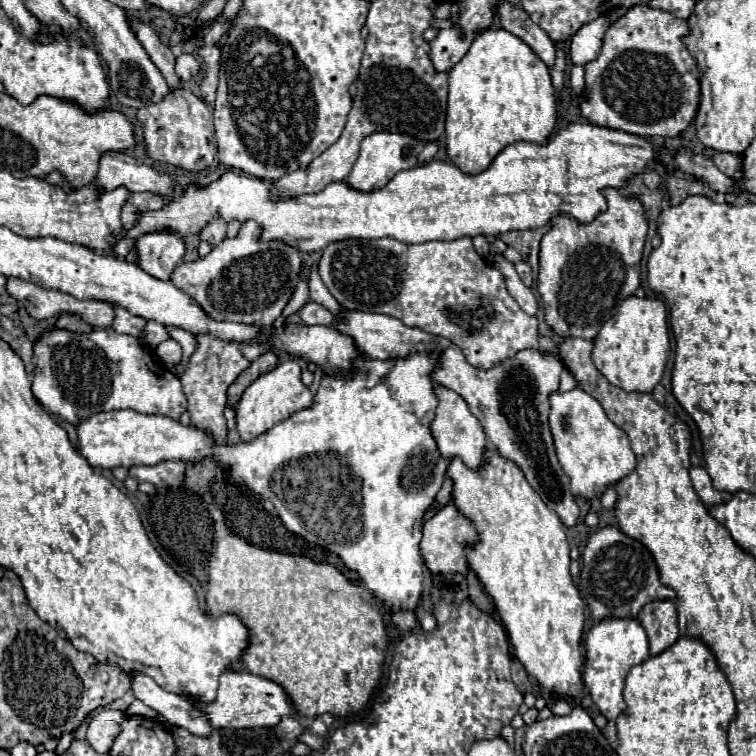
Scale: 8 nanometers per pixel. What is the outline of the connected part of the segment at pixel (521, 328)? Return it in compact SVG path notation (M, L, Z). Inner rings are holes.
M380 238L380 240L340 240L330 244L322 250L322 258L318 262L318 274L332 296L346 308L358 312L372 312L372 314L386 314L392 318L402 320L406 326L414 326L426 330L436 336L444 336L456 346L462 348L466 360L474 368L492 368L502 360L518 354L524 348L538 346L538 320L536 316L528 316L518 302L508 294L502 272L491 266L486 258L480 256L474 246L472 238L458 238L452 242L424 242L424 244L400 244L394 238ZM484 308L488 316L474 318L472 312ZM450 312L462 320L470 322L472 330L464 328L462 324L454 324Z

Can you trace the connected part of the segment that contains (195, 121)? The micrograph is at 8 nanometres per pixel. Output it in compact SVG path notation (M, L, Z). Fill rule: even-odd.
M174 88L162 102L144 106L136 112L136 120L144 128L146 154L152 160L172 164L190 172L208 168L216 158L216 138L212 110L190 88Z

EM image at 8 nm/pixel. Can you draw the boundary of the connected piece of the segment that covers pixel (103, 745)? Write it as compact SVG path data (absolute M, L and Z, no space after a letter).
M104 708L104 710L96 712L90 720L90 726L88 726L88 736L86 736L88 744L98 754L110 752L118 732L120 732L122 720L124 720L124 712L118 712L118 710Z

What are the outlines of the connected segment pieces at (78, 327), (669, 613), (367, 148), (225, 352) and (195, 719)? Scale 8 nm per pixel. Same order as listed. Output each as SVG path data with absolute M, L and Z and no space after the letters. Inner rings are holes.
M62 314L56 320L54 328L64 328L64 330L70 330L70 332L78 332L78 334L92 330L92 326L88 326L86 322L82 322L78 316L72 316L72 314Z
M654 600L646 604L638 614L638 620L648 634L652 656L664 652L680 638L678 614L672 600Z
M374 132L362 140L358 160L354 162L352 172L346 178L346 182L352 188L358 188L362 192L382 188L388 184L388 180L390 180L390 176L394 176L394 172L418 166L418 154L422 152L422 148L424 148L424 142L414 136L406 136L406 134L398 134L398 132Z
M198 334L196 340L198 348L190 356L186 370L180 374L180 382L188 398L188 414L194 426L208 430L218 442L226 442L226 390L236 380L236 376L250 366L250 362L242 356L236 342L222 342L218 338L208 338L208 334Z
M130 672L128 678L132 682L134 696L146 706L160 712L164 718L168 718L172 726L182 726L196 736L208 736L212 732L212 726L206 716L198 712L188 698L182 698L174 692L166 692L146 674Z

